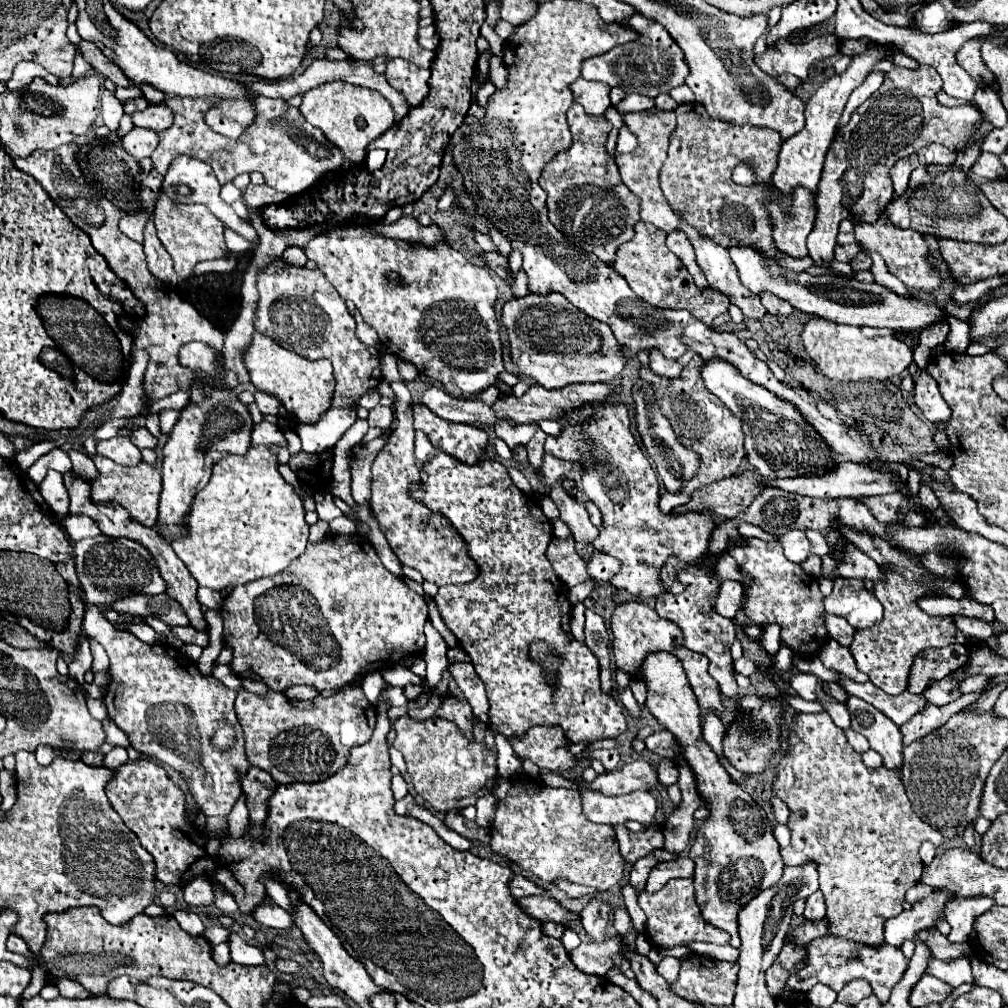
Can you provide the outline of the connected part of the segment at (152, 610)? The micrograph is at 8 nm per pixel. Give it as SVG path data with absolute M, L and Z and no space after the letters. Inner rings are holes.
M146 594L128 596L128 598L112 604L112 608L116 612L132 614L132 616L142 618L142 620L146 616L156 616L162 622L166 622L168 626L188 626L188 620L186 620L186 614L182 612L182 606L166 594L160 594L160 596L146 596Z

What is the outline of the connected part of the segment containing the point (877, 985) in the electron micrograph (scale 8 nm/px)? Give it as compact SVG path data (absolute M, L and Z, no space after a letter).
M824 936L824 938L812 940L806 950L808 950L808 954L806 954L808 966L804 970L798 970L796 974L792 974L790 980L788 980L788 986L796 992L808 992L818 982L826 984L826 986L830 986L832 990L838 992L850 980L866 978L870 982L874 994L880 998L880 1002L886 1004L894 984L898 984L898 980L902 980L902 976L906 972L906 964L908 964L908 960L904 958L900 948L882 944L876 950L876 948L866 946L866 944L854 944L852 940L834 938L834 936Z

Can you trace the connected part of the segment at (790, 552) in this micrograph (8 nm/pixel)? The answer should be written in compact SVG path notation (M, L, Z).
M792 530L784 536L780 536L780 544L784 548L786 558L790 558L792 562L802 564L808 558L808 550L810 550L810 542L806 538L806 534L802 530Z

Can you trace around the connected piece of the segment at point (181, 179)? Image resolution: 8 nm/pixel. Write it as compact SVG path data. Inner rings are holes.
M190 156L174 158L170 168L168 168L168 172L166 172L166 176L164 176L162 190L166 192L166 196L170 196L172 200L178 200L182 204L204 204L206 208L210 208L210 212L214 212L214 216L218 216L218 220L224 222L224 226L236 230L242 238L252 240L252 244L258 246L258 234L252 228L252 224L242 220L242 218L238 218L236 212L228 204L224 204L220 200L220 182L216 180L216 176L214 176L214 172L212 172L212 168L208 164L202 164L200 160L194 160Z

